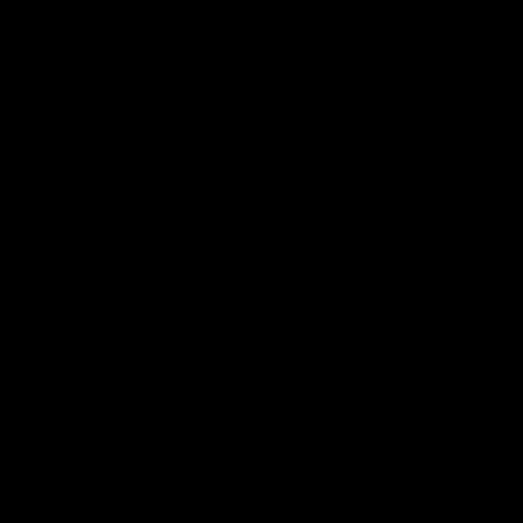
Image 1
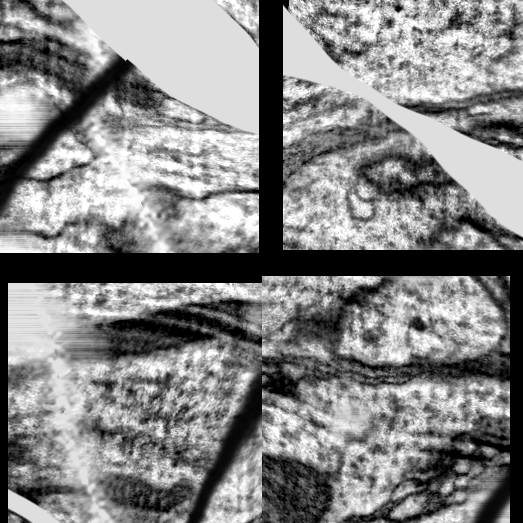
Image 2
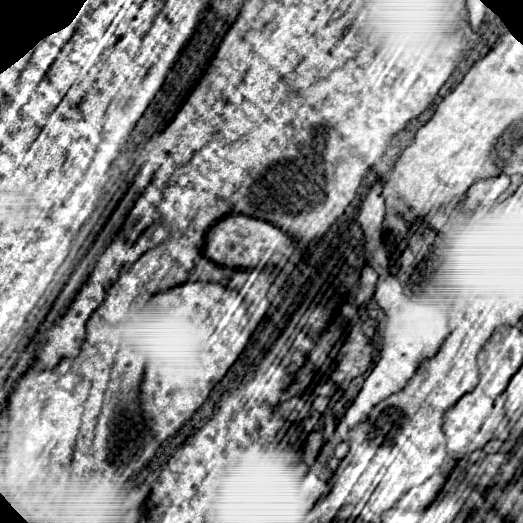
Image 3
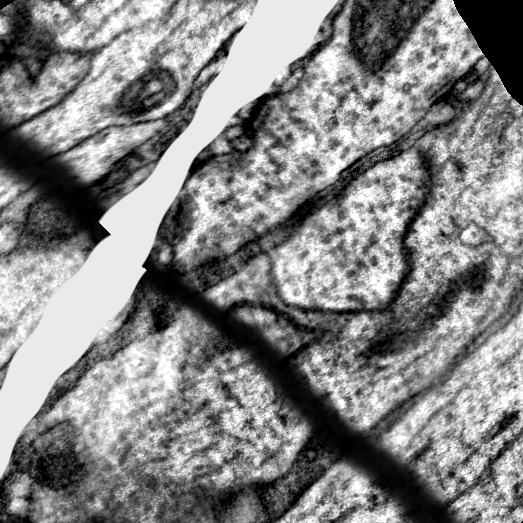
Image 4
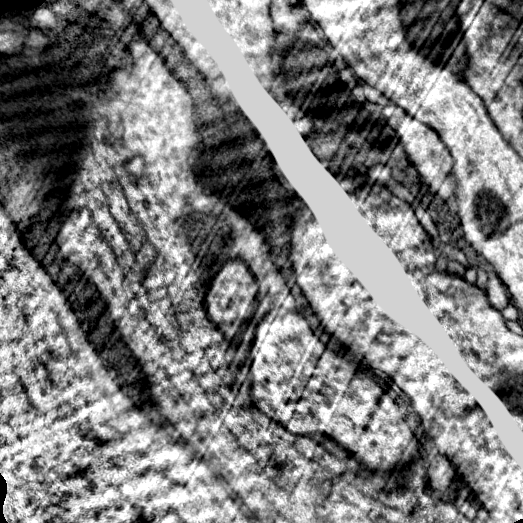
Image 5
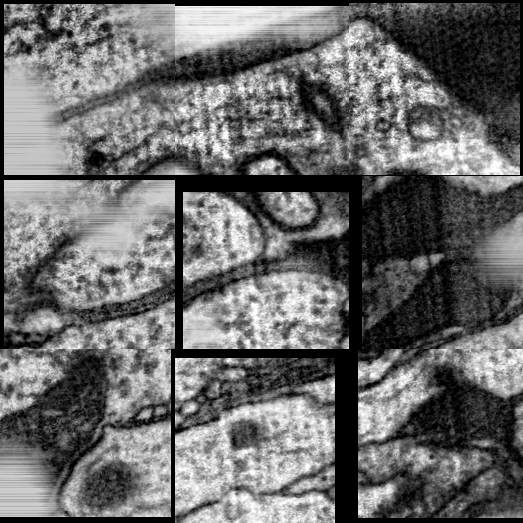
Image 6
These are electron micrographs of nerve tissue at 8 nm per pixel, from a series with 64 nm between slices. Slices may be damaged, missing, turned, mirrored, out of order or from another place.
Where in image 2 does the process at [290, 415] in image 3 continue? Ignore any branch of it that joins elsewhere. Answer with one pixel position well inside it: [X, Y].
[465, 446]

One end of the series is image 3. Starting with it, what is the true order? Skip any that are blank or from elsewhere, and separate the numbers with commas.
3, 2, 4, 5, 6

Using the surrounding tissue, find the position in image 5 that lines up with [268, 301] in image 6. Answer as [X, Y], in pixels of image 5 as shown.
[327, 284]

